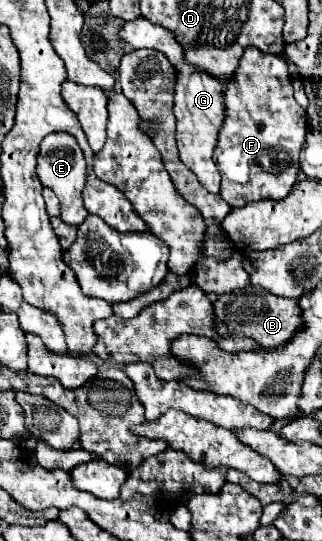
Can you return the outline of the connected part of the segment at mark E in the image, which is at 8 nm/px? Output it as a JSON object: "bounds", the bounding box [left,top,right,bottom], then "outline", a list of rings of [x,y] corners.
{"bounds":[36,133,88,225],"outline":[[[52,133],[44,139],[38,153],[38,165],[36,175],[44,187],[50,187],[56,197],[60,199],[60,219],[68,225],[80,225],[88,211],[82,203],[82,189],[84,189],[84,177],[86,177],[86,161],[82,157],[82,149],[78,147],[76,139],[66,133]]]}

